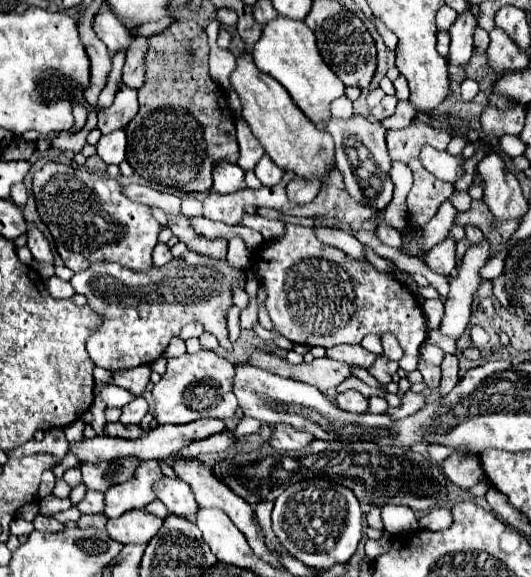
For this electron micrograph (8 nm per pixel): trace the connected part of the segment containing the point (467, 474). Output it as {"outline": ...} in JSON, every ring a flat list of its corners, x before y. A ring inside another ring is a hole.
{"outline":[[453,455,443,463,443,471,461,489,471,489,473,485,481,483,485,477,477,455,471,455,471,457]]}

